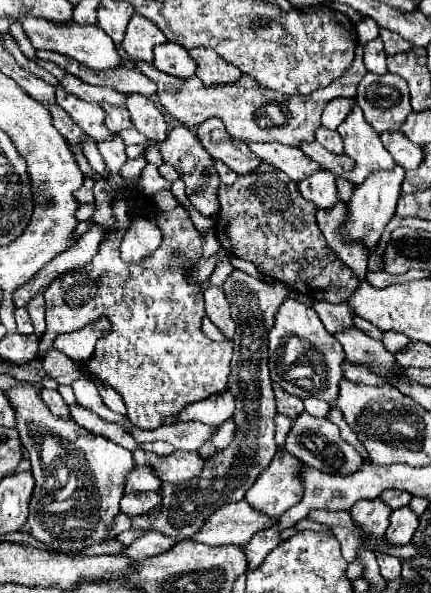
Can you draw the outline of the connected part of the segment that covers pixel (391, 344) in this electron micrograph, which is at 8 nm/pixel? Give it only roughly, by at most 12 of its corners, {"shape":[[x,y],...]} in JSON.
{"shape":[[385,333],[383,345],[391,353],[403,349],[411,339],[403,333]]}

